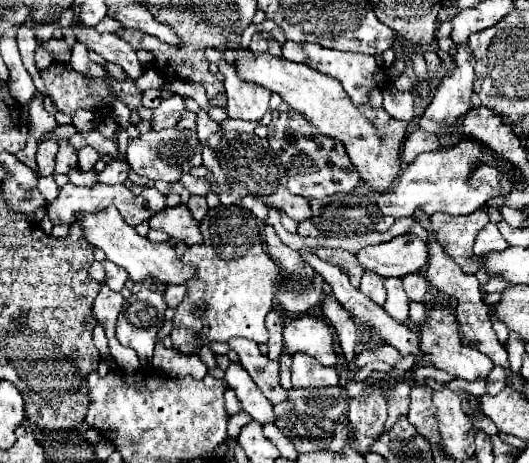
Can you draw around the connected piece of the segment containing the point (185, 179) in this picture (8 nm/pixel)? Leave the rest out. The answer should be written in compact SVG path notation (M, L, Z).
M182 174L178 180L190 194L206 194L210 190L210 184L204 178L194 178L192 174Z

